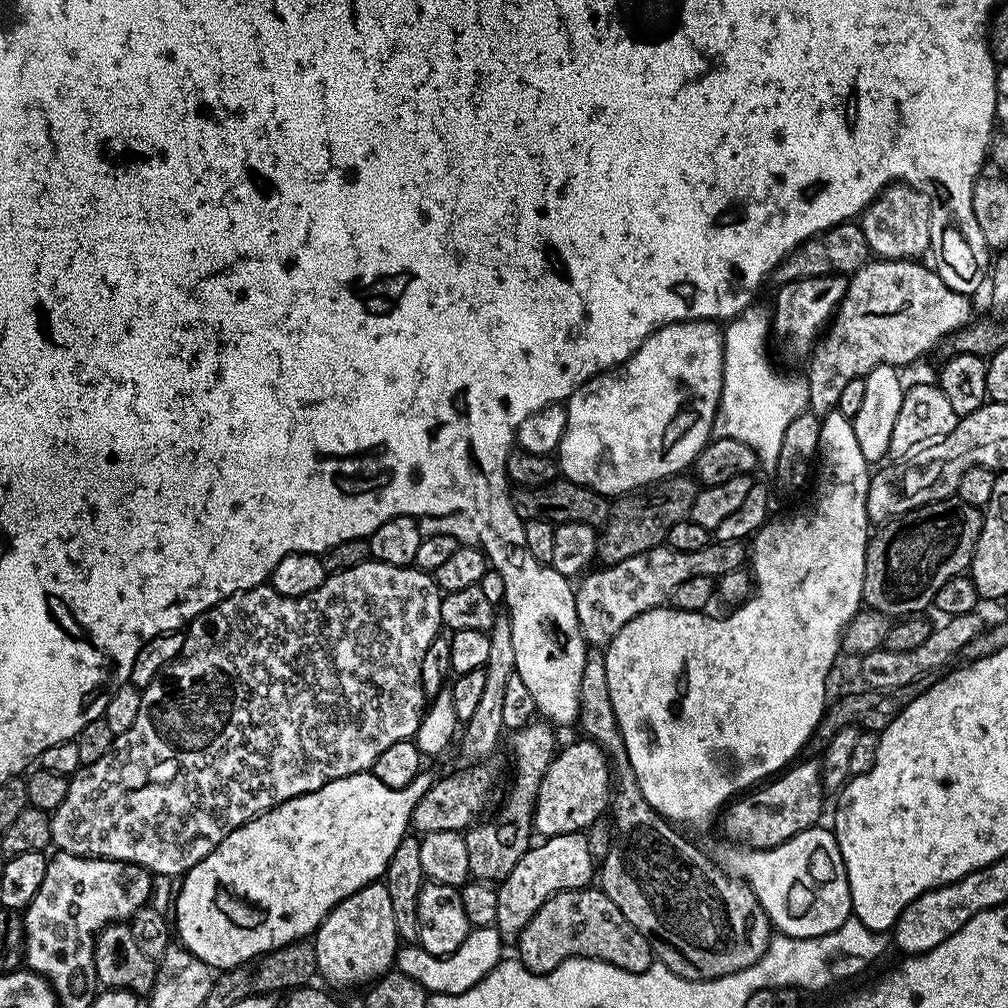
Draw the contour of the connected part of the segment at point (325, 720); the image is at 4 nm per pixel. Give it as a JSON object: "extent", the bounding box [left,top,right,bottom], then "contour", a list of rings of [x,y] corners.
{"extent":[51,562,442,877],"contour":[[[365,562],[345,572],[333,572],[306,596],[286,598],[265,582],[245,592],[236,592],[187,625],[184,645],[177,660],[172,660],[140,693],[138,718],[134,726],[126,730],[112,748],[98,762],[81,766],[68,781],[66,798],[51,814],[52,844],[59,851],[75,856],[95,856],[106,860],[125,860],[140,864],[149,872],[160,876],[183,877],[185,872],[202,862],[229,834],[262,812],[276,808],[295,796],[318,790],[326,782],[334,782],[356,772],[367,772],[382,750],[394,746],[394,742],[413,739],[420,725],[420,717],[426,707],[422,690],[422,658],[426,646],[441,631],[440,602],[442,593],[429,573],[415,566],[399,568],[389,564]]]}

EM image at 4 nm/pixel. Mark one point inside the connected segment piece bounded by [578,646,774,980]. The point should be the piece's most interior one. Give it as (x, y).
(702, 923)

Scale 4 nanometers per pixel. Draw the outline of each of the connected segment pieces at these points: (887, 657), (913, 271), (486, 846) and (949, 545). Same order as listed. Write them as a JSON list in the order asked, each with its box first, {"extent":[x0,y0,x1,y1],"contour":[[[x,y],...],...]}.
[{"extent":[859,612,982,692],"contour":[[[967,612],[961,616],[950,616],[943,621],[944,625],[933,627],[930,638],[922,642],[922,646],[917,646],[914,650],[886,650],[879,647],[873,652],[867,652],[866,655],[859,657],[860,676],[865,680],[869,689],[877,692],[889,692],[898,686],[906,686],[914,682],[923,675],[930,674],[931,671],[937,671],[943,664],[949,663],[952,656],[957,655],[966,642],[982,632],[979,615],[976,612]]]},{"extent":[806,258,973,417],"contour":[[[879,258],[869,259],[867,264],[863,264],[856,272],[853,272],[848,280],[848,289],[842,298],[842,302],[836,307],[836,315],[832,317],[826,331],[823,333],[822,339],[817,343],[810,359],[807,361],[806,379],[808,382],[808,408],[814,415],[823,417],[827,412],[836,408],[838,398],[842,398],[842,389],[849,382],[861,379],[867,376],[870,370],[874,370],[874,366],[882,366],[883,364],[891,364],[893,366],[901,366],[900,364],[912,364],[919,356],[924,356],[932,347],[943,345],[952,333],[957,332],[960,328],[965,328],[968,324],[973,323],[972,304],[965,293],[958,290],[950,290],[950,286],[946,286],[946,282],[942,282],[942,278],[931,267],[928,268],[924,264],[915,264],[912,260],[899,260],[893,258],[891,260],[882,260]]]},{"extent":[463,718,558,882],"contour":[[[533,718],[529,724],[515,729],[515,731],[511,733],[512,785],[509,786],[508,793],[505,794],[504,801],[500,804],[500,809],[498,809],[489,820],[481,819],[463,833],[463,838],[466,842],[466,855],[470,862],[468,874],[471,879],[486,880],[489,882],[505,880],[510,874],[510,870],[514,870],[514,866],[518,866],[518,858],[522,858],[522,854],[528,852],[534,840],[532,813],[536,807],[536,795],[540,789],[542,778],[550,766],[552,757],[555,756],[558,751],[555,731],[557,732],[557,729],[553,727],[549,721],[543,718]]]},{"extent":[863,498,983,618],"contour":[[[949,498],[924,504],[879,525],[864,553],[863,603],[889,618],[923,613],[941,586],[969,571],[983,521],[981,509]]]}]

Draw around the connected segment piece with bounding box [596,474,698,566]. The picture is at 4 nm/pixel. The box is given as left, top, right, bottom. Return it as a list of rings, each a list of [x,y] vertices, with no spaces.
[[[677,474],[619,497],[611,505],[608,521],[598,532],[596,555],[599,563],[604,566],[617,564],[626,558],[642,556],[652,548],[661,547],[667,541],[670,526],[689,519],[697,491],[695,479]]]

